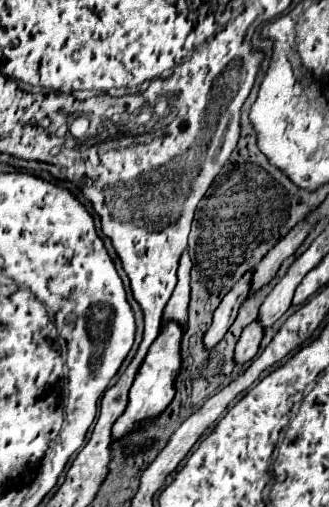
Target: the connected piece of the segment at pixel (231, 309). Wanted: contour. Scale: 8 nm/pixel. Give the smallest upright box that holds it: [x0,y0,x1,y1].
[205,270,253,348]

